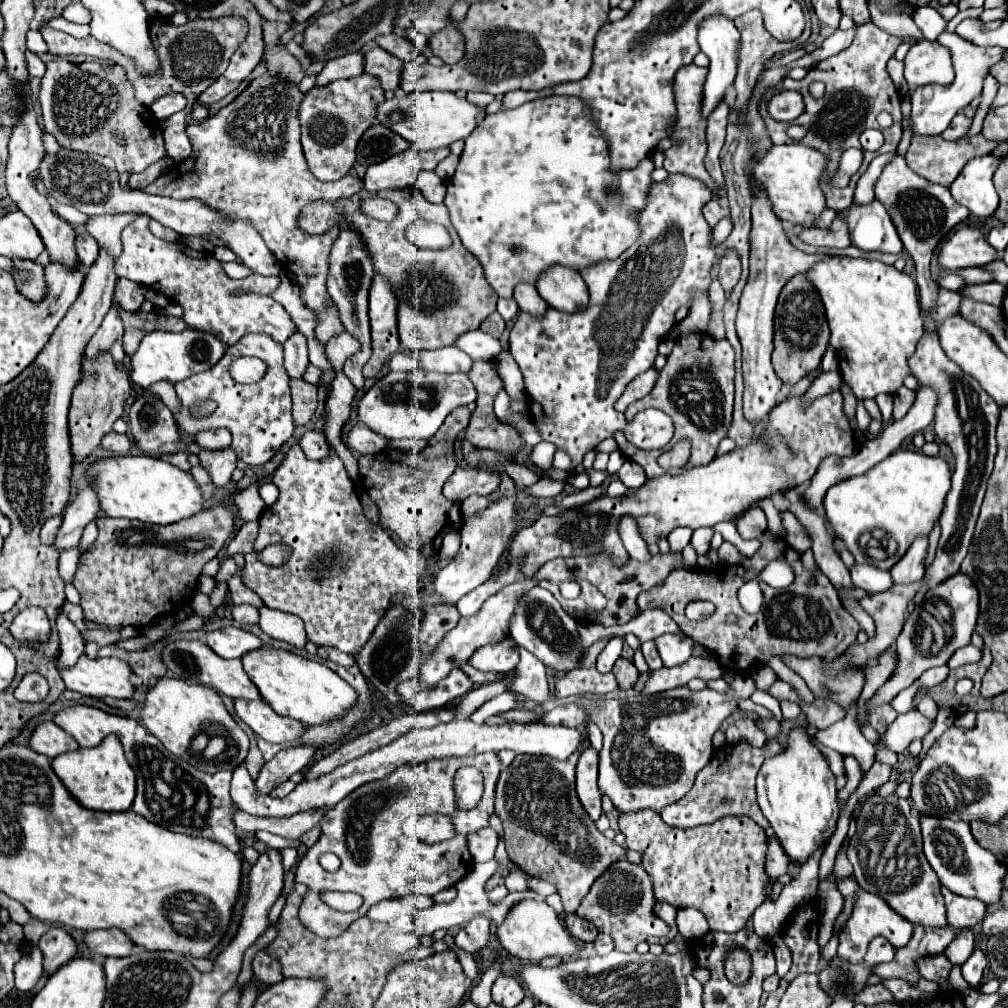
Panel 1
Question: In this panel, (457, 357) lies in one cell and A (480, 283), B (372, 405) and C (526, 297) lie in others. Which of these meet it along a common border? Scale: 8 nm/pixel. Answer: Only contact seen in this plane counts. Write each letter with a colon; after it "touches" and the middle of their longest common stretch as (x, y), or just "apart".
A: touches (434, 348)
B: touches (441, 372)
C: apart

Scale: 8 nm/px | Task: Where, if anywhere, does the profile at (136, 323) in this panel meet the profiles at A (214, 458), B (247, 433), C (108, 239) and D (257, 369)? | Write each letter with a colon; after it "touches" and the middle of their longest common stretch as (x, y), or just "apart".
A: apart
B: apart
C: apart
D: apart

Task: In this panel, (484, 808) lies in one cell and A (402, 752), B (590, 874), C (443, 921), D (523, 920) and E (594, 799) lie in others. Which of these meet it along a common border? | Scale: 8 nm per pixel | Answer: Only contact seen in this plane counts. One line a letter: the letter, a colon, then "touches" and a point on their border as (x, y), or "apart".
A: touches (411, 765)
B: touches (494, 789)
C: touches (464, 876)
D: apart
E: apart

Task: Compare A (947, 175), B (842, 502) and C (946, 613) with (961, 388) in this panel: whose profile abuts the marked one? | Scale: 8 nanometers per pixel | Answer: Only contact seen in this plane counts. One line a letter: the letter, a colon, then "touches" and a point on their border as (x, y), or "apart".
A: apart
B: touches (945, 498)
C: touches (943, 580)

